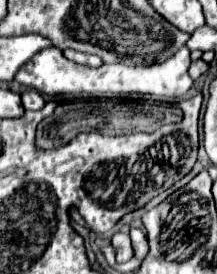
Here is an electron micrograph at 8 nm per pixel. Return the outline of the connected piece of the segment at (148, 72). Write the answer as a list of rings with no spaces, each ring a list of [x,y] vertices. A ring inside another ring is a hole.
[[[183,46],[177,54],[174,54],[166,62],[152,62],[152,64],[102,64],[100,68],[82,66],[76,62],[70,62],[62,56],[58,48],[48,48],[36,54],[18,74],[16,82],[20,82],[24,88],[34,88],[40,94],[96,94],[96,92],[112,92],[112,94],[154,94],[154,96],[166,96],[166,98],[180,98],[192,88],[192,78],[188,76],[190,66],[190,50]]]

